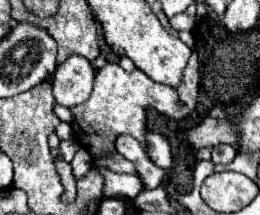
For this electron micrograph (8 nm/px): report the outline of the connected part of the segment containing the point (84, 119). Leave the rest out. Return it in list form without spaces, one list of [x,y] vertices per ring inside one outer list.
[[[193,49],[193,55],[185,67],[185,75],[183,81],[177,89],[169,89],[161,83],[155,83],[153,79],[149,79],[143,71],[135,69],[131,73],[127,73],[119,63],[107,63],[103,69],[99,69],[95,73],[95,85],[91,91],[91,97],[81,103],[71,107],[69,111],[73,113],[73,135],[77,137],[77,141],[89,149],[91,157],[93,157],[93,165],[97,167],[107,167],[115,173],[137,173],[135,165],[125,159],[117,149],[115,149],[115,141],[119,135],[131,135],[135,137],[141,147],[147,151],[149,143],[147,143],[147,129],[145,129],[145,109],[147,107],[155,107],[159,113],[163,113],[169,119],[185,119],[195,107],[197,107],[197,95],[199,95],[199,57],[197,57],[197,49]]]

